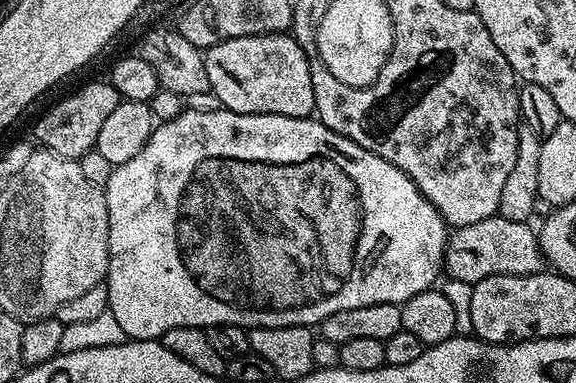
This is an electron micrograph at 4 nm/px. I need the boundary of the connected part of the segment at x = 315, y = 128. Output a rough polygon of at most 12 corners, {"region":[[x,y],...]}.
{"region":[[186,111],[104,188],[127,340],[403,304],[448,224],[317,118]]}

